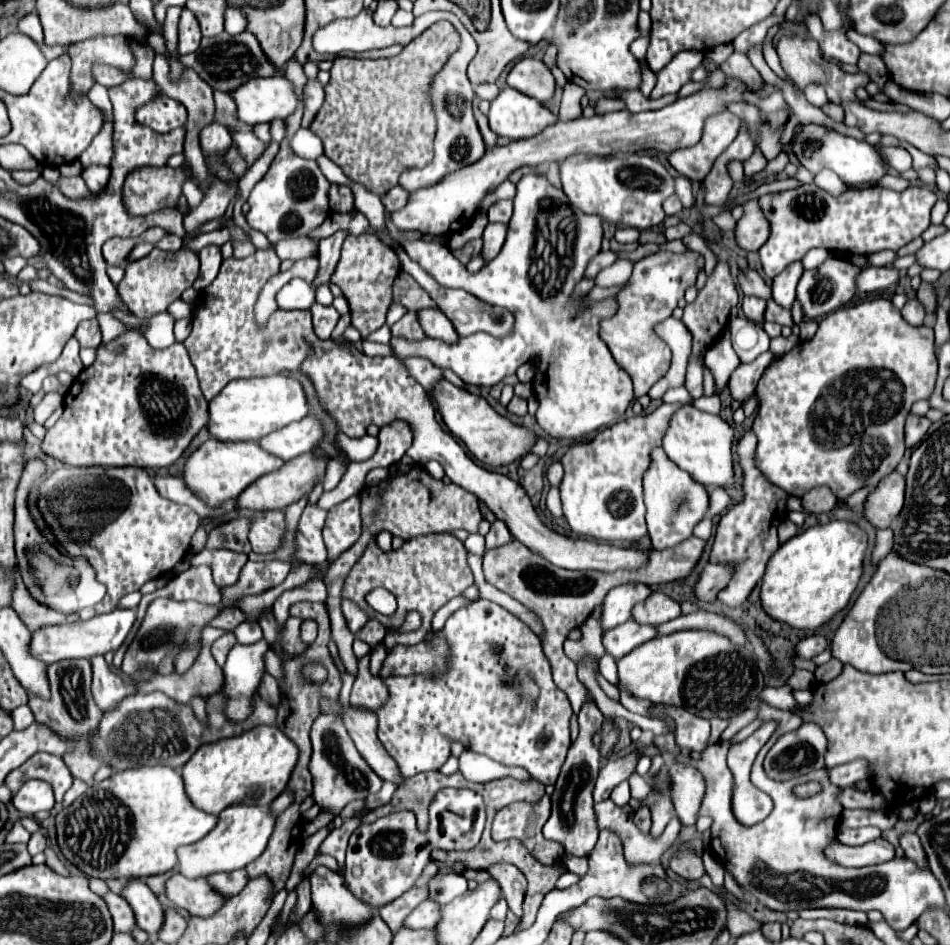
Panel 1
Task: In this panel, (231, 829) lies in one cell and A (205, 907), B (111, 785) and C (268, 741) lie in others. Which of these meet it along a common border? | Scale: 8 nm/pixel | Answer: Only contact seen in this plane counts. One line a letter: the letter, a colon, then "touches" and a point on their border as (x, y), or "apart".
A: touches (189, 878)
B: touches (194, 842)
C: touches (243, 803)

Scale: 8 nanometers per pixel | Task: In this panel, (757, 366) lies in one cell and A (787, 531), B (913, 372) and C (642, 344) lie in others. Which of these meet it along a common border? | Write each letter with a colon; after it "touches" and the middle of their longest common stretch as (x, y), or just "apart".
A: apart
B: touches (760, 378)
C: apart

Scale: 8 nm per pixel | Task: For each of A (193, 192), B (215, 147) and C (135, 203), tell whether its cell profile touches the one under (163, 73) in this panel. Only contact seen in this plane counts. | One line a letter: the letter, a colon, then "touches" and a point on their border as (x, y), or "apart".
A: touches (196, 182)
B: touches (199, 137)
C: touches (190, 167)

